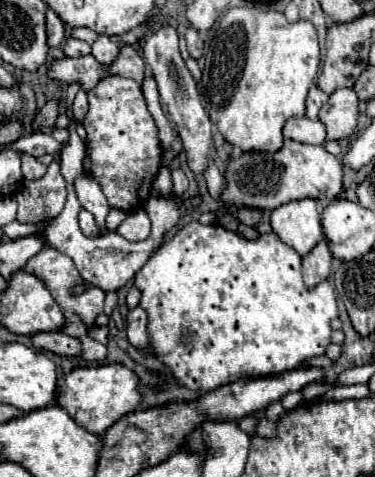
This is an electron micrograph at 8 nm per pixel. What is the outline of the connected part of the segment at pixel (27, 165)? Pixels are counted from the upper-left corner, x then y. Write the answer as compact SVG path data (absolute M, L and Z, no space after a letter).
M23 152L23 178L25 180L39 180L45 176L45 172L47 172L45 164L37 162L33 156Z

